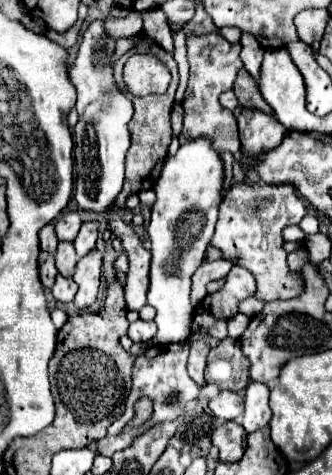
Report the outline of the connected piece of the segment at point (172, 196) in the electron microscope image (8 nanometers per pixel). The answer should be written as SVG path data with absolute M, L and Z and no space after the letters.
M200 136L188 140L178 148L174 156L166 158L164 172L154 186L156 202L152 206L152 218L148 226L148 236L152 240L148 304L156 308L154 322L158 324L158 332L152 338L154 344L186 342L186 338L190 336L190 278L202 264L204 252L214 234L222 190L224 164L220 152L212 148L210 138Z

